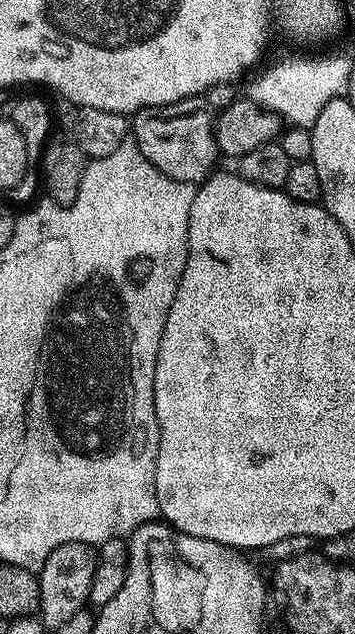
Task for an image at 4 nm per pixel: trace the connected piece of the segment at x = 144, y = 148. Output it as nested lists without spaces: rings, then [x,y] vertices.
[[[201,97],[181,99],[178,103],[168,103],[162,107],[144,107],[132,116],[131,139],[139,153],[155,165],[155,169],[180,183],[204,183],[219,160],[215,115]]]

